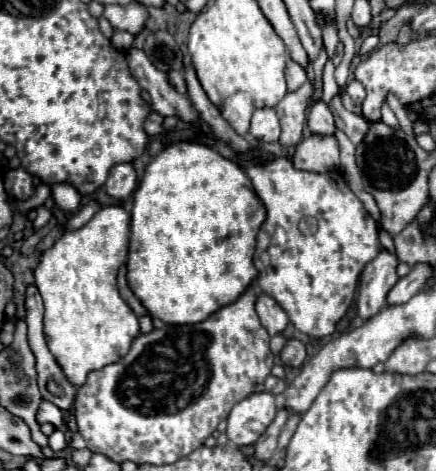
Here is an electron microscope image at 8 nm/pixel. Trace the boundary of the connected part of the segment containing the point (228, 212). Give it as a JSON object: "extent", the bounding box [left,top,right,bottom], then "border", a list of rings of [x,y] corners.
{"extent":[127,143,265,325],"border":[[[173,143],[147,165],[133,195],[127,283],[151,317],[167,325],[201,323],[219,307],[233,303],[257,277],[253,255],[265,207],[249,183],[251,179],[237,163],[201,143]]]}

